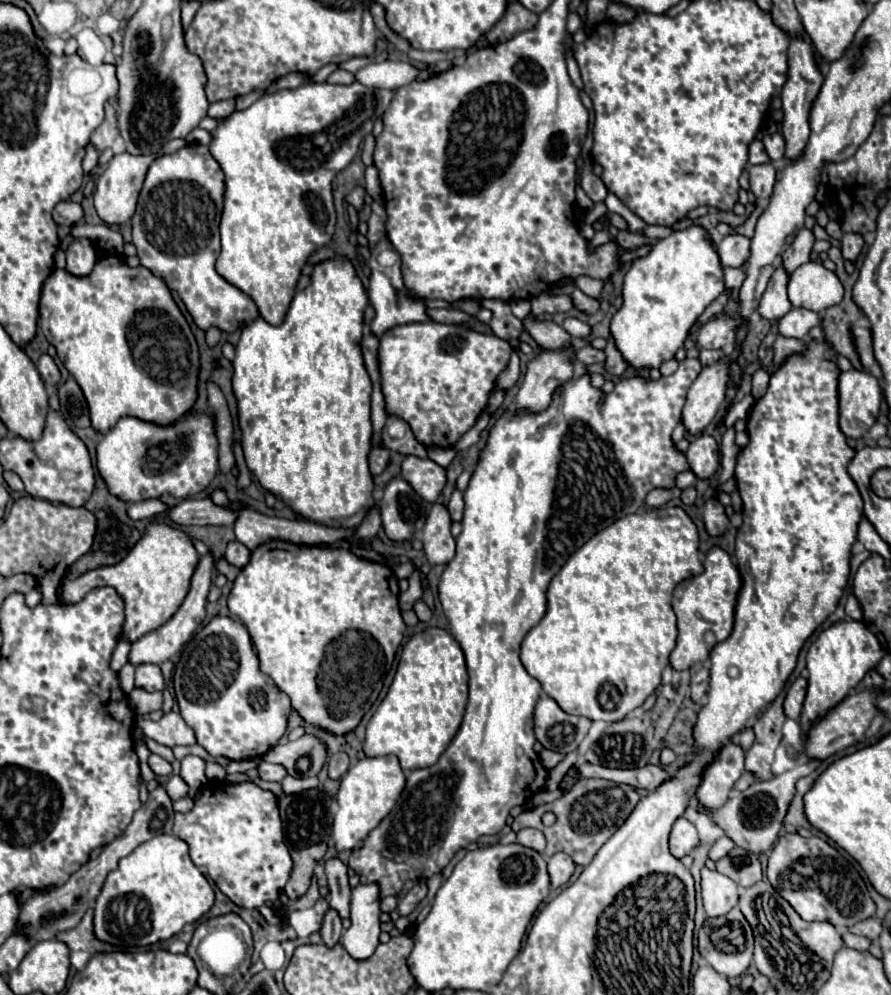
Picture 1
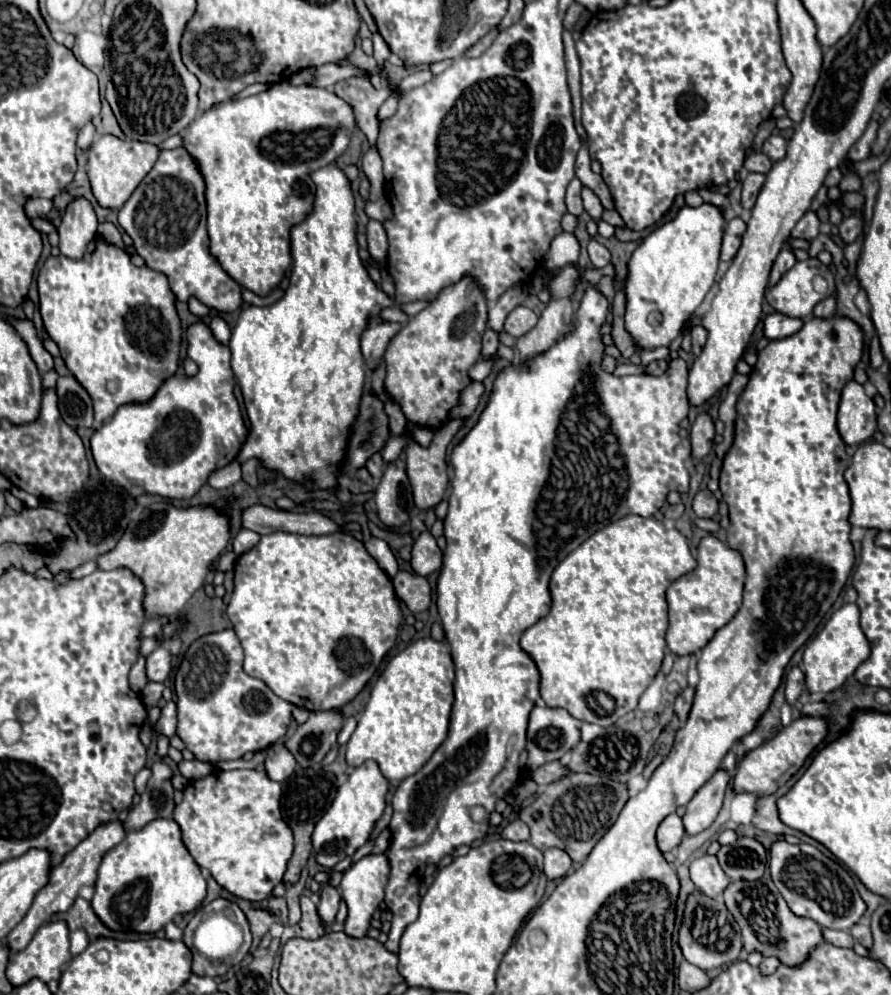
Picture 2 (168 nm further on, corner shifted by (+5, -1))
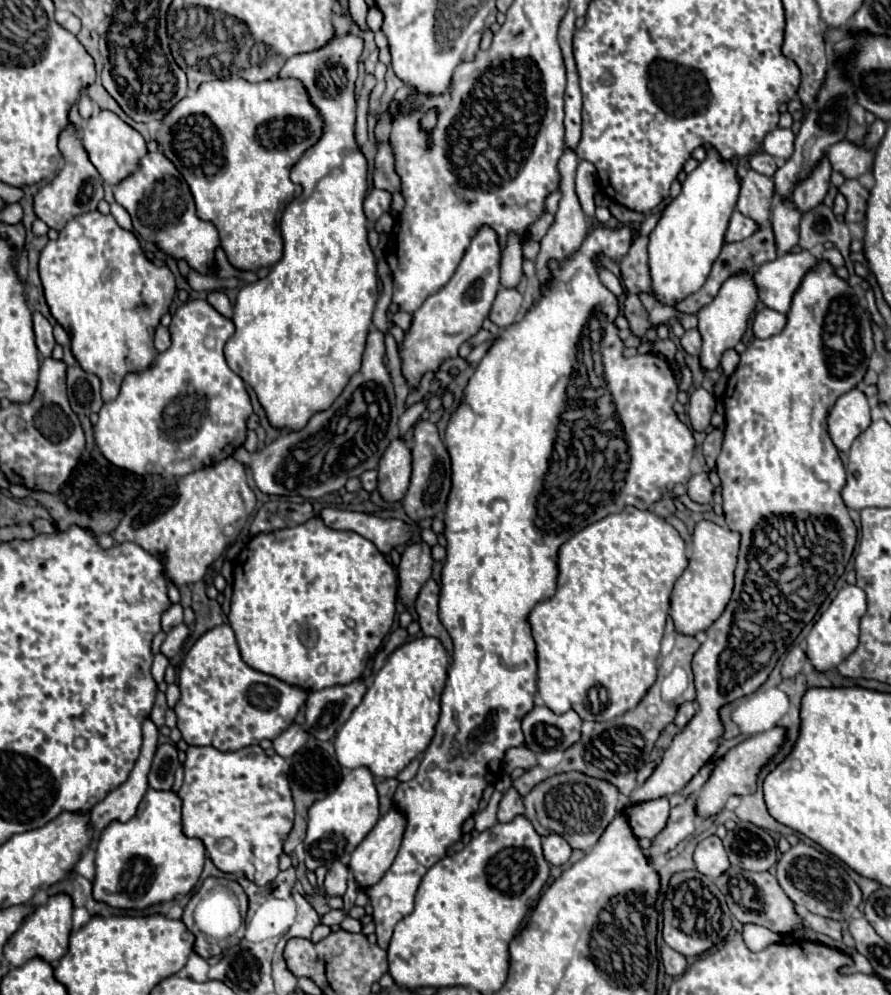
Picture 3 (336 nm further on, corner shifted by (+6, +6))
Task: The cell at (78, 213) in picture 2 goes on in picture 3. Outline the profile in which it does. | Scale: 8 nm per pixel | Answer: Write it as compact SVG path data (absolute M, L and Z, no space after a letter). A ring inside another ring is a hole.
M68 125L60 135L60 151L64 157L62 171L54 177L52 183L48 183L36 197L34 197L34 209L38 219L42 219L50 229L62 231L66 223L82 213L88 213L90 209L96 209L98 201L104 197L102 193L102 177L98 175L96 167L90 163L80 139L76 137L74 129Z

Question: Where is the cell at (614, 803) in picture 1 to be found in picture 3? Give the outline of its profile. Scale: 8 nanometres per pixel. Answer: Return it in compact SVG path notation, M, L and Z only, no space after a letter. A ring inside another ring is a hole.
M568 771L568 773L558 773L558 775L552 775L550 779L538 783L526 797L524 797L524 807L526 807L526 819L534 825L536 829L536 821L540 825L542 831L546 831L548 835L550 833L556 833L556 835L562 835L572 849L580 849L584 853L588 853L596 841L600 839L600 835L604 833L604 829L610 825L610 821L614 819L616 811L618 811L618 787L614 787L612 783L606 783L604 779L594 779L594 777L588 777L588 775L582 775L578 771Z

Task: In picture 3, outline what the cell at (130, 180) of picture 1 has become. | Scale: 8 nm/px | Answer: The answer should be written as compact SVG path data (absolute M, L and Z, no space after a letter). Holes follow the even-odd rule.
M96 111L88 121L84 121L82 145L92 165L98 169L102 179L110 185L118 185L122 179L126 179L126 175L132 175L134 171L138 171L138 163L146 155L144 137L110 111Z

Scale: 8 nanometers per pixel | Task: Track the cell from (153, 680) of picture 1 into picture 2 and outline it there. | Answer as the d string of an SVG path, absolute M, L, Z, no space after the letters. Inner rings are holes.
M159 646L147 656L147 678L153 682L163 682L171 672L171 652Z

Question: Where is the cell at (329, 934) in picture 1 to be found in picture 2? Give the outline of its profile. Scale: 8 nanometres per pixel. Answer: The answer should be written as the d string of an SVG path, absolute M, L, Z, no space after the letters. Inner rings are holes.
M325 884L321 888L321 902L319 902L319 916L323 922L333 922L335 920L335 914L337 914L337 908L339 908L339 902L341 902L341 894L335 886L331 884Z

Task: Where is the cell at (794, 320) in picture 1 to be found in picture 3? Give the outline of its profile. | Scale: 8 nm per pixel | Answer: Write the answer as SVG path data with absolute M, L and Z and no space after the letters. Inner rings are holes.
M764 307L762 311L756 313L754 317L754 335L758 339L766 339L772 335L778 335L782 331L782 327L786 325L786 315Z

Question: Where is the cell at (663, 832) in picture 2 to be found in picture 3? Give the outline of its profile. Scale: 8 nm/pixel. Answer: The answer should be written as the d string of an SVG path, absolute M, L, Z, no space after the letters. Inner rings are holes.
M662 797L628 809L628 815L630 815L630 827L638 837L654 839L654 835L658 835L658 831L666 827L666 819L670 817L670 803L666 797Z

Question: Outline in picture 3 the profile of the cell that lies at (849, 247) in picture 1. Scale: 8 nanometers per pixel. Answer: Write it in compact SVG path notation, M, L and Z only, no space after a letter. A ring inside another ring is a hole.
M846 179L838 191L846 197L848 201L848 211L844 215L846 223L860 223L864 221L866 213L866 201L868 201L868 191L856 181L856 179Z

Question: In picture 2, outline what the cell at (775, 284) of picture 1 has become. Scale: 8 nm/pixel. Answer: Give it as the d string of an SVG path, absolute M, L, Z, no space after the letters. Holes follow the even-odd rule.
M783 246L781 248L781 252L779 252L779 256L777 256L777 260L773 262L773 270L771 270L771 278L769 278L769 284L773 286L793 264L795 264L797 260L795 260L795 254L793 254L793 250L789 250L787 246Z

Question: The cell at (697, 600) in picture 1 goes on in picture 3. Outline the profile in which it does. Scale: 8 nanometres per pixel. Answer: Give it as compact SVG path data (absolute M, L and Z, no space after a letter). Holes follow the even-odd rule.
M700 521L694 529L694 551L688 569L676 581L670 595L670 616L674 627L682 635L696 635L706 631L726 609L734 589L734 569L738 559L740 535L728 527L712 521Z

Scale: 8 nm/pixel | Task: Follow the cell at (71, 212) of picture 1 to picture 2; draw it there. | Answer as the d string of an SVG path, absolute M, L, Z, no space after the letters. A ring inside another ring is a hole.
M29 198L23 206L25 214L29 218L43 218L45 214L51 212L51 200L45 200L45 198Z

